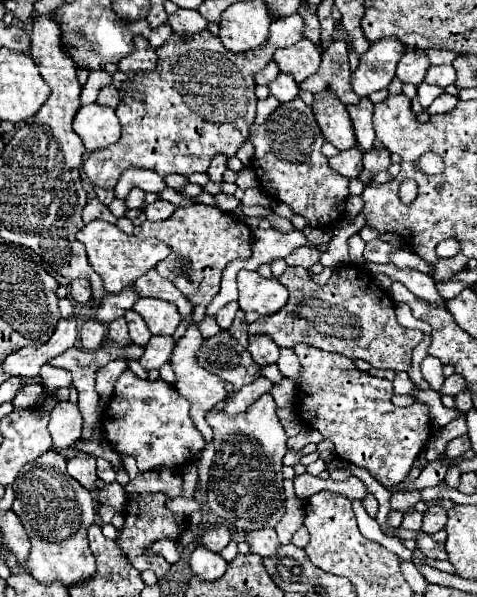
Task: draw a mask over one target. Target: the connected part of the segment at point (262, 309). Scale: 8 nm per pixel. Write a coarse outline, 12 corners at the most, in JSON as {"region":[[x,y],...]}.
{"region":[[241,270],[239,306],[251,324],[287,302],[273,278]]}

